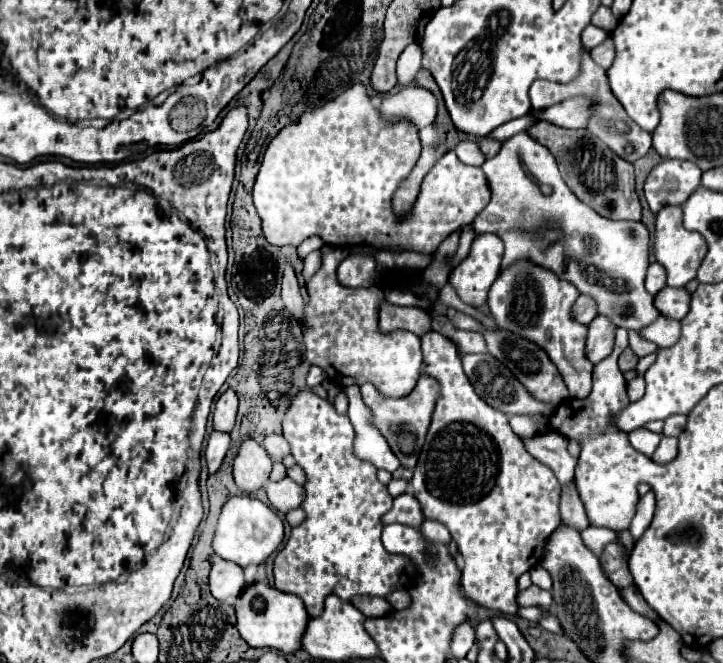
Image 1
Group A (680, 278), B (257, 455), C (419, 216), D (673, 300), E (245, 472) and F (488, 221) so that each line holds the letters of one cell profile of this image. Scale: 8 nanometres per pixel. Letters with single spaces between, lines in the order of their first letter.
A
B E
C
D
F

